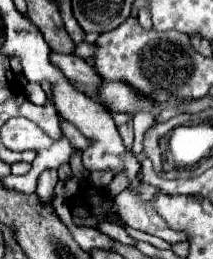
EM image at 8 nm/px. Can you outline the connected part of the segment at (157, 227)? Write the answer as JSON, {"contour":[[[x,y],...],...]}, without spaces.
{"contour":[[[124,190],[124,192],[120,192],[116,198],[114,198],[114,202],[118,204],[118,214],[120,214],[120,218],[128,224],[128,226],[132,226],[132,228],[136,228],[136,230],[144,230],[144,232],[148,232],[148,234],[154,234],[154,236],[158,236],[158,238],[162,238],[162,240],[166,240],[166,242],[180,242],[180,240],[186,240],[186,236],[184,236],[184,232],[172,232],[168,226],[166,226],[166,222],[152,210],[152,208],[148,208],[148,206],[144,206],[132,192],[128,192],[128,190]]]}

